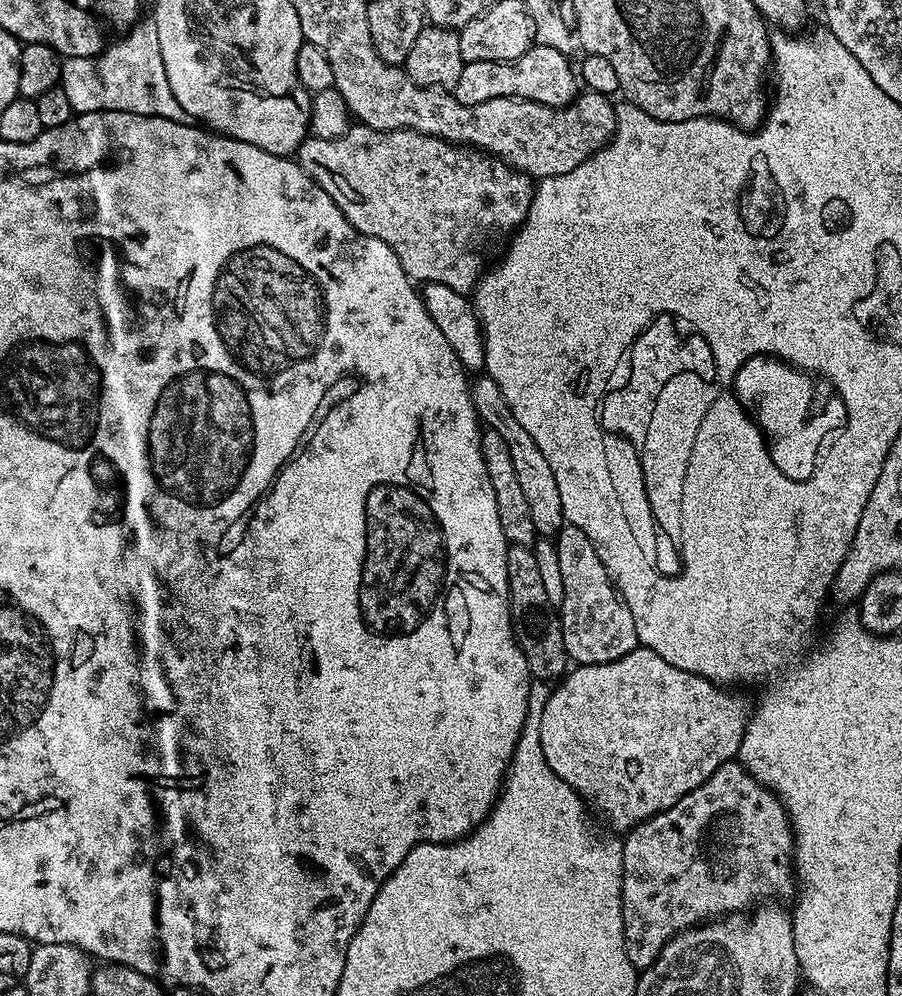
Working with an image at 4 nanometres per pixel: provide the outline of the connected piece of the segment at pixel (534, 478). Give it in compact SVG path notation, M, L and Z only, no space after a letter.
M480 374L471 381L472 401L476 415L480 417L481 425L498 430L506 447L510 450L510 458L514 465L514 474L522 486L522 494L526 497L526 503L530 505L530 518L534 518L537 537L552 538L564 527L566 521L562 514L562 498L558 495L558 482L554 479L554 470L550 470L550 462L538 450L534 438L522 430L518 418L510 410L506 398L502 398L502 390L498 390L498 382L487 374Z

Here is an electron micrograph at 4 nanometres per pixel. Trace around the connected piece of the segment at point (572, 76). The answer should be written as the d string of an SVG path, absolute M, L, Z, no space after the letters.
M535 43L530 51L517 60L470 62L464 65L462 74L458 74L454 89L456 101L474 106L478 102L490 102L490 98L514 96L517 100L533 100L551 108L564 108L578 95L578 72L568 59L565 53L554 50L552 46Z

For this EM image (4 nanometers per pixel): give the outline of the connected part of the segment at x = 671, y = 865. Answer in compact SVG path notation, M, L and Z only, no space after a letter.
M739 762L718 766L702 786L631 829L623 842L624 945L626 958L637 970L649 968L662 946L688 928L755 909L761 902L771 901L771 896L791 897L794 892L794 825L788 821L787 807Z

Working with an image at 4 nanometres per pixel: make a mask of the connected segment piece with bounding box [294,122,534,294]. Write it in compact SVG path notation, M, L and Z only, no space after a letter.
M356 122L349 127L346 134L342 134L338 138L318 138L317 136L309 135L296 149L294 159L300 165L301 170L315 184L322 186L322 190L326 190L326 194L330 194L330 198L334 198L338 210L342 210L344 217L356 227L357 232L386 242L386 246L390 246L390 250L394 250L394 254L398 254L398 262L402 262L402 270L406 270L409 280L419 282L421 285L441 283L451 290L463 294L471 293L476 285L479 284L480 277L486 271L484 251L499 236L505 235L504 237L507 237L509 233L519 228L520 223L524 221L526 214L530 210L530 202L534 191L533 177L526 175L525 172L518 172L514 168L509 168L507 164L489 156L488 153L467 146L450 144L447 140L439 140L437 136L427 136L409 128L399 128L393 132L379 132Z

